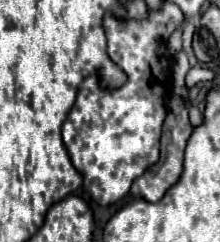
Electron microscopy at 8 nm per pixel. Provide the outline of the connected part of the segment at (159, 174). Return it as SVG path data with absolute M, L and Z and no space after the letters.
M172 97L168 103L168 115L164 121L164 129L162 129L162 149L160 149L160 161L156 165L152 165L142 177L138 177L132 183L132 197L136 199L146 199L146 201L160 201L164 197L164 193L178 181L178 177L182 175L182 161L184 161L184 149L186 149L186 141L190 139L192 133L192 125L188 119L188 107L178 99Z

